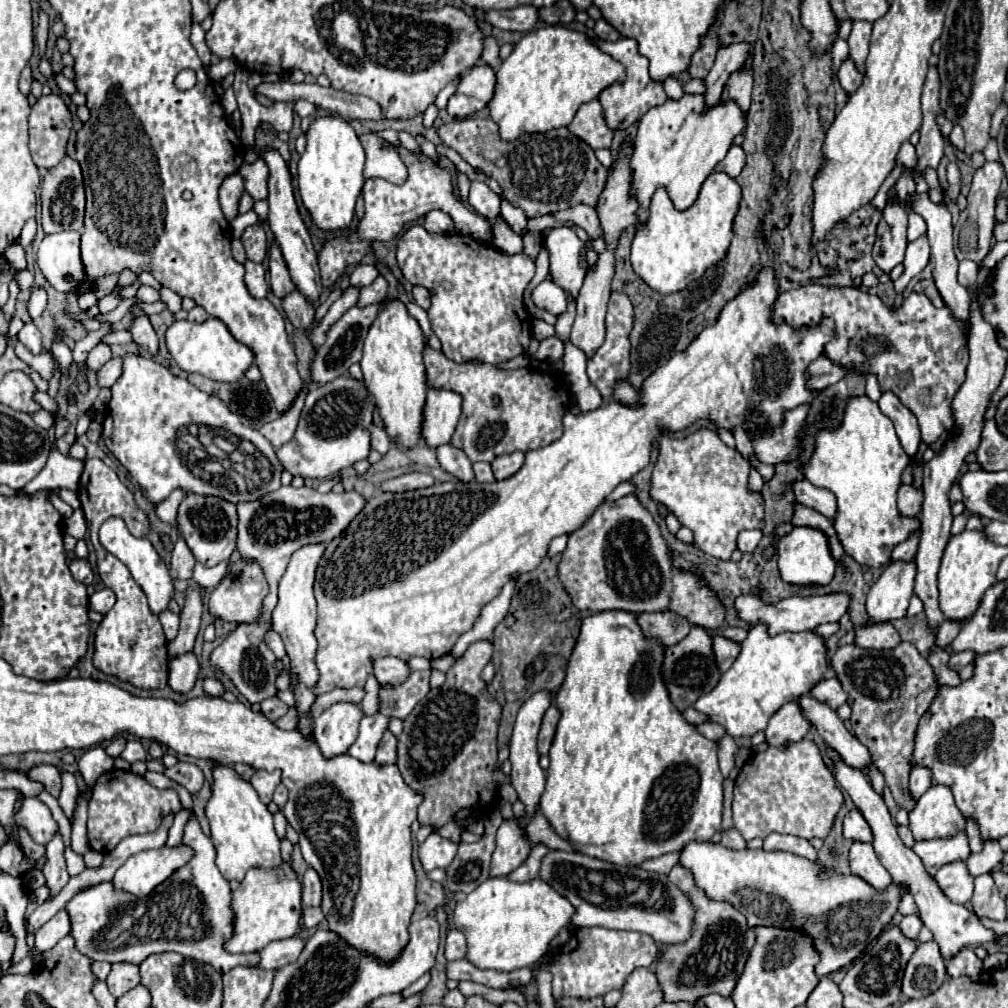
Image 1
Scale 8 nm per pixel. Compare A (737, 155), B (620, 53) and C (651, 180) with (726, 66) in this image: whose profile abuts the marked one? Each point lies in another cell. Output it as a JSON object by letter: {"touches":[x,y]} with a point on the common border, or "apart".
{"A":"apart","B":"apart","C":{"touches":[707,102]}}

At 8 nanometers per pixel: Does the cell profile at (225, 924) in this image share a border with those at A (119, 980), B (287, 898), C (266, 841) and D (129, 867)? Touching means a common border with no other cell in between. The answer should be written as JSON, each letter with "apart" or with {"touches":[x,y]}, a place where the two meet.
{"A":{"touches":[126,961]},"B":{"touches":[233,932]},"C":{"touches":[215,858]},"D":{"touches":[158,883]}}

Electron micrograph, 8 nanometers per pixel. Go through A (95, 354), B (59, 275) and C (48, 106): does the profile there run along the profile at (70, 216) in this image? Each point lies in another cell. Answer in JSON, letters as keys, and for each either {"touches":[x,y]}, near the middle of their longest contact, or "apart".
{"A":"apart","B":{"touches":[63,230]},"C":{"touches":[57,164]}}

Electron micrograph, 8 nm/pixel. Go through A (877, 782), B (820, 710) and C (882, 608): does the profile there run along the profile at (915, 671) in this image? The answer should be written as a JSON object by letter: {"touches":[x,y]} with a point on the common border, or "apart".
{"A":{"touches":[881,775]},"B":{"touches":[867,748]},"C":"apart"}

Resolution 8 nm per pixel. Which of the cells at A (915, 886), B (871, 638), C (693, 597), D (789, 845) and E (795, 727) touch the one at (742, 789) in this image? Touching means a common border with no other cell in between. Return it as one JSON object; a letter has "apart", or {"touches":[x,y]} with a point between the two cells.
{"A":{"touches":[836,781]},"B":"apart","C":"apart","D":{"touches":[787,833]},"E":{"touches":[785,742]}}

